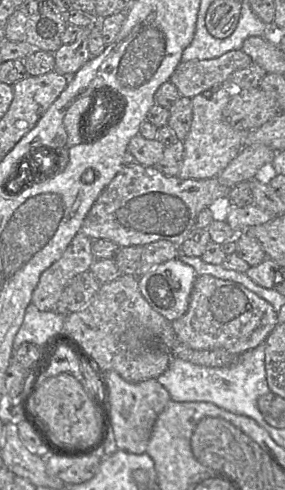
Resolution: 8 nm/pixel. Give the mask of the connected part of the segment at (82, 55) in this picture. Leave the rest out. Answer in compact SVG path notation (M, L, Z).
M93 26L83 27L77 39L71 44L62 44L54 52L55 70L64 76L73 76L83 65L92 59L88 49L89 35Z

